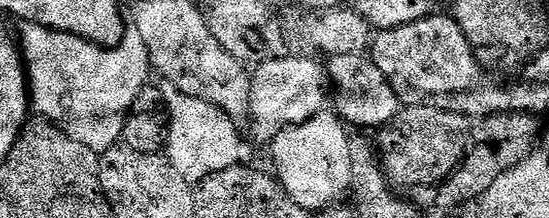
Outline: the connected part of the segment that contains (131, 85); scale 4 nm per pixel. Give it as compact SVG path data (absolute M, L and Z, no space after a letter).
M23 23L21 27L22 36L20 32L20 51L26 65L28 95L33 111L37 113L41 119L51 120L56 127L62 128L69 136L76 138L76 142L84 142L84 146L88 146L96 153L101 154L115 147L122 138L122 127L126 121L126 113L129 112L134 99L140 94L140 90L147 87L149 80L146 79L152 76L152 65L150 63L150 55L148 54L148 46L144 46L144 38L140 38L140 30L136 30L132 26L127 27L124 38L120 42L120 46L116 46L115 48L102 48L99 44L93 44L90 40L85 40L80 36L73 36L67 32L57 32L51 28L40 26L39 24Z

